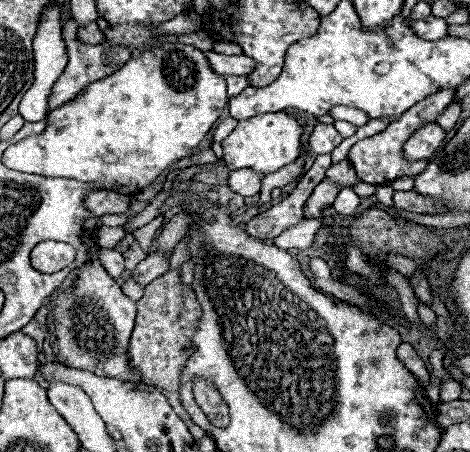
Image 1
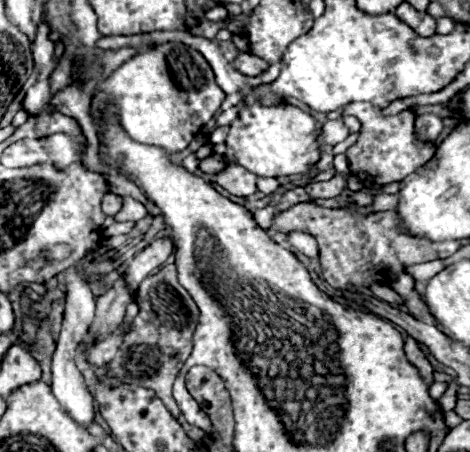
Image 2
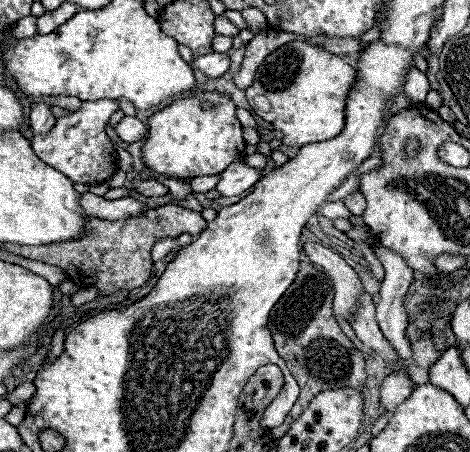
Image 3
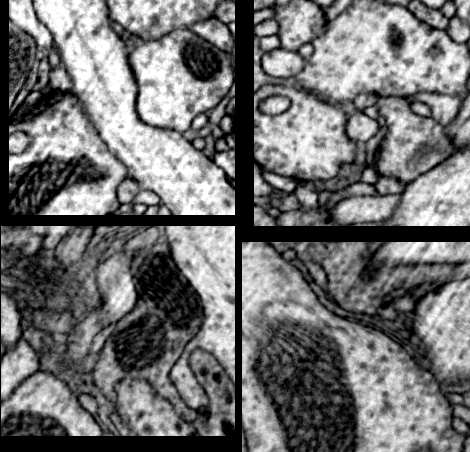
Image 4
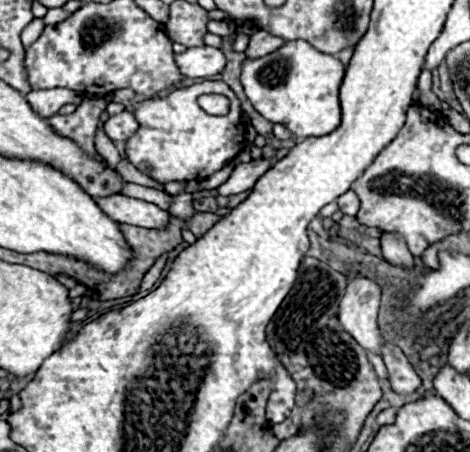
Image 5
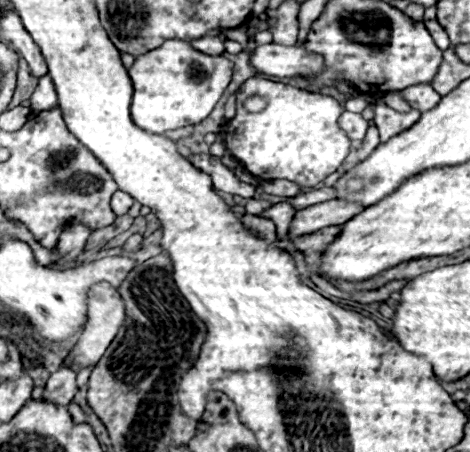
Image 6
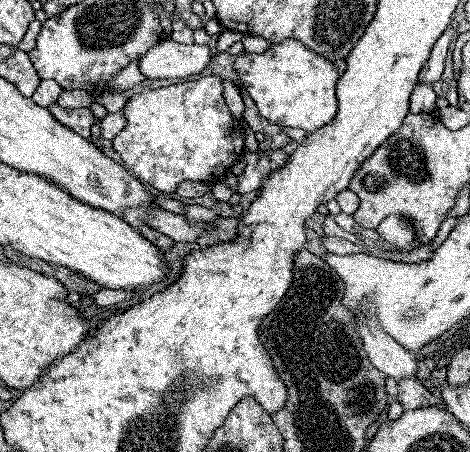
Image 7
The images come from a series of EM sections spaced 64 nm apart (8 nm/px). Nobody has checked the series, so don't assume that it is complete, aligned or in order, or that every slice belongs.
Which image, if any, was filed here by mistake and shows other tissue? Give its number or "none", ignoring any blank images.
none

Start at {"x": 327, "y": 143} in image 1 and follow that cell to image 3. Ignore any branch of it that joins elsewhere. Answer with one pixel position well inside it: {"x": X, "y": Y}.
{"x": 130, "y": 130}

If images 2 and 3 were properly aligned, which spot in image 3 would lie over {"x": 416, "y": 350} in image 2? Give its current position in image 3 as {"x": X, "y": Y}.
{"x": 53, "y": 350}

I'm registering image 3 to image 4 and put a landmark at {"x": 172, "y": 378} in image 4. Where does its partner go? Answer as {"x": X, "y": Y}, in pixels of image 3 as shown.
{"x": 298, "y": 395}

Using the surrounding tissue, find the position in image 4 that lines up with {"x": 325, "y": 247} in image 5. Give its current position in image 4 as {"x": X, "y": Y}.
{"x": 145, "y": 230}

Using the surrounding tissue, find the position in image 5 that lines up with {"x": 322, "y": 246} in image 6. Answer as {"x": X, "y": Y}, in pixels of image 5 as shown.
{"x": 147, "y": 246}

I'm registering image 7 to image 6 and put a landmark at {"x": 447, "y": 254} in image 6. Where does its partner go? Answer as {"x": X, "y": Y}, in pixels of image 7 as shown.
{"x": 22, "y": 254}

